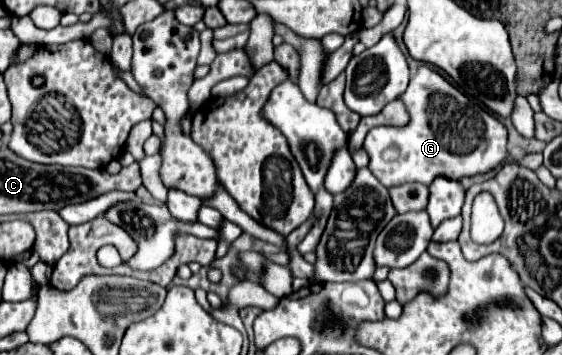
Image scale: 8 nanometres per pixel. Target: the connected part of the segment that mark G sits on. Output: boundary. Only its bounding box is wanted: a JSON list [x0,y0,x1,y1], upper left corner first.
[362,65,508,187]

